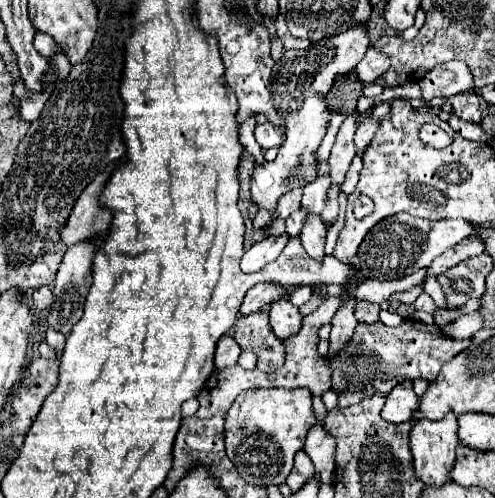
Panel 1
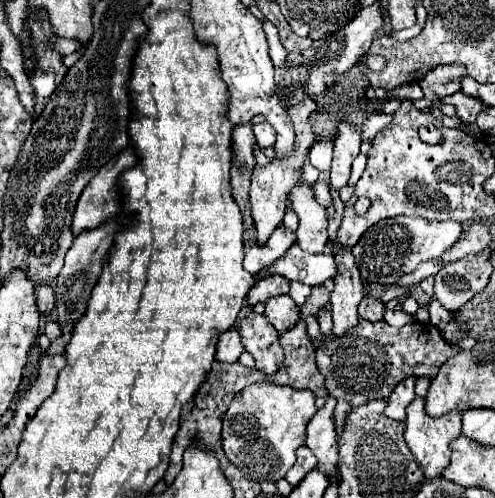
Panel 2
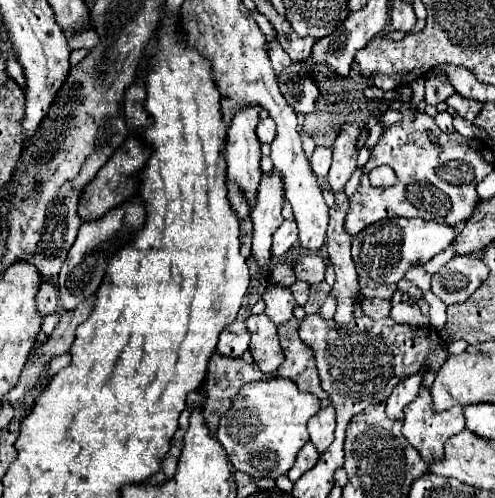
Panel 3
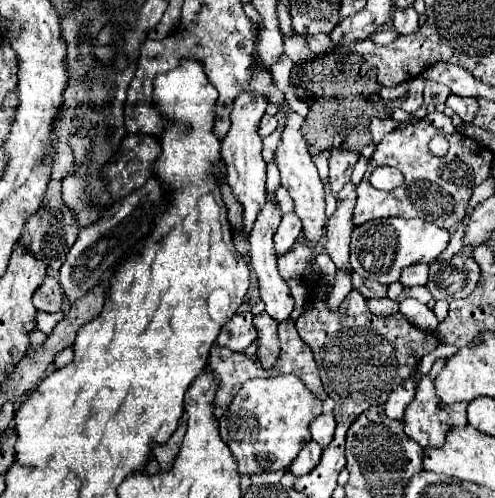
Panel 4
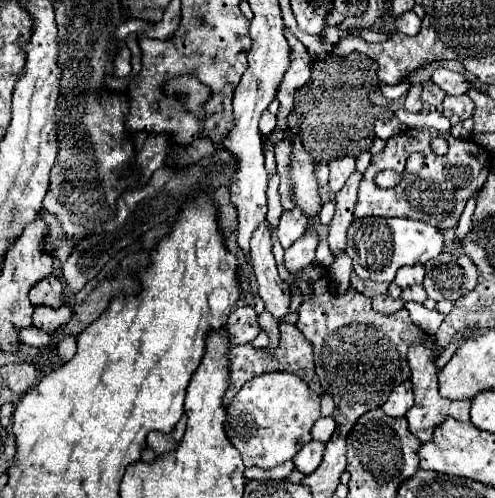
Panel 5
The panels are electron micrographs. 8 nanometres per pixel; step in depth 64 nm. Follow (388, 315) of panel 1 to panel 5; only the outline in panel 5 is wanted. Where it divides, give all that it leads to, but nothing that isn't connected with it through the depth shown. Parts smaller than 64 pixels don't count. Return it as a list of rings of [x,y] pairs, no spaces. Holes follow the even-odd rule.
[[[406,302],[406,310],[412,316],[412,322],[416,322],[418,328],[422,328],[428,334],[436,334],[436,330],[440,328],[444,314],[438,310],[426,310],[422,304],[418,302]]]

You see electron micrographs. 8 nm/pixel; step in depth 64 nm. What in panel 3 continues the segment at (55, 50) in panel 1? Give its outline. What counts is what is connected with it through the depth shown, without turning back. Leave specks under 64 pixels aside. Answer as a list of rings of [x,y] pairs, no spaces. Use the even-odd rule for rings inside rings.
[[[93,30],[83,31],[81,33],[77,33],[68,39],[68,46],[70,48],[70,52],[79,49],[91,50],[94,46],[96,46],[100,37]]]

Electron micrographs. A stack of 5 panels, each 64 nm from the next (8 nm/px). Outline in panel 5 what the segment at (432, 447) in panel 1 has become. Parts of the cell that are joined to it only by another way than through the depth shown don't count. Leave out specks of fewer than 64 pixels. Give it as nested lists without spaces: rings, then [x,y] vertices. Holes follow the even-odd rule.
[[[432,338],[430,346],[428,344],[420,344],[420,346],[412,346],[408,350],[408,364],[410,364],[410,372],[412,372],[412,384],[414,384],[414,406],[410,408],[410,412],[406,414],[408,424],[410,424],[410,432],[420,438],[422,442],[432,440],[432,430],[446,418],[446,416],[454,416],[456,420],[466,422],[470,416],[470,400],[446,400],[440,396],[438,392],[438,368],[436,368],[436,350],[438,350],[438,340]]]

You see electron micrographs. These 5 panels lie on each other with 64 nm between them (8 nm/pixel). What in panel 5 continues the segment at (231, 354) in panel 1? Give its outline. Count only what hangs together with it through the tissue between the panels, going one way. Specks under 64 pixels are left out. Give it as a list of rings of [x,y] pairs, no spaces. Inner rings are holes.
[[[236,306],[228,316],[226,328],[230,332],[232,344],[238,346],[238,344],[252,342],[260,332],[256,310],[252,306]]]

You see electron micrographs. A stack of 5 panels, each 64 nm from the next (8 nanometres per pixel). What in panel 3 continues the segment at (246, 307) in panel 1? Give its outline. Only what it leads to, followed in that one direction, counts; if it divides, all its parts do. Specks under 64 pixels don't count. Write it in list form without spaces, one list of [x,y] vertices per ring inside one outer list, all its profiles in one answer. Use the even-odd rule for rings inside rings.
[[[284,260],[284,262],[278,262],[274,266],[274,270],[272,270],[272,282],[290,286],[294,280],[296,280],[296,276],[292,272],[292,260]]]

